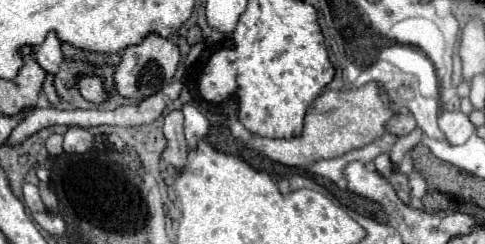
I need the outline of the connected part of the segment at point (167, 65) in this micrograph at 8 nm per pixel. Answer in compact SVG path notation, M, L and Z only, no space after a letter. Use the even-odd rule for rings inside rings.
M150 34L142 44L130 46L122 52L122 60L114 72L114 88L122 98L130 102L140 102L156 94L162 86L166 86L172 80L178 68L178 60L180 60L180 52L172 40L160 38L158 34Z

